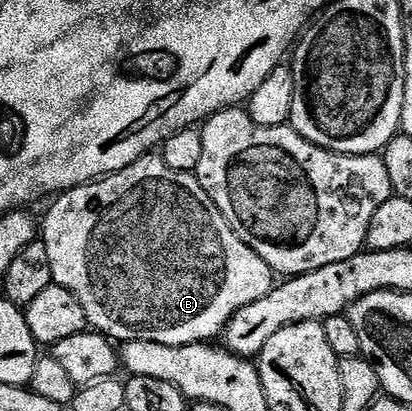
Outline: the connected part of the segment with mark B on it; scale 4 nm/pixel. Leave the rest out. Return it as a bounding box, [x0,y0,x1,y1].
[41,155,273,346]

